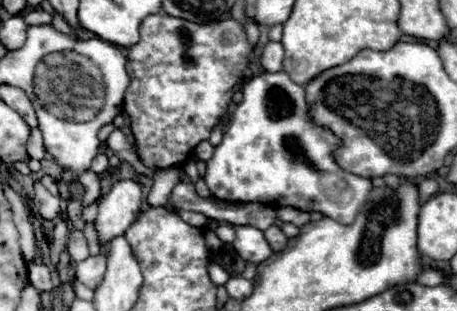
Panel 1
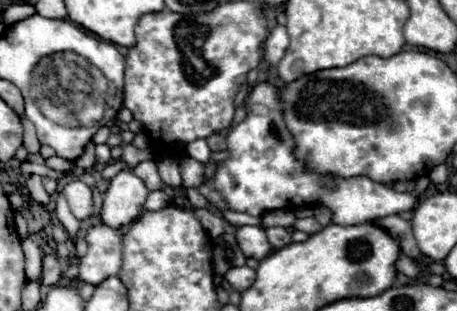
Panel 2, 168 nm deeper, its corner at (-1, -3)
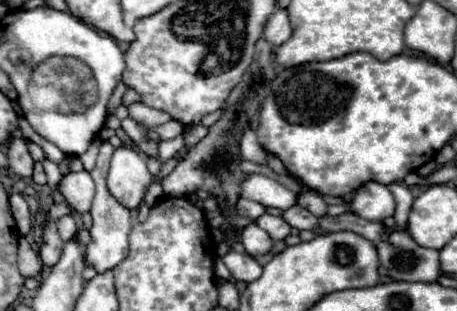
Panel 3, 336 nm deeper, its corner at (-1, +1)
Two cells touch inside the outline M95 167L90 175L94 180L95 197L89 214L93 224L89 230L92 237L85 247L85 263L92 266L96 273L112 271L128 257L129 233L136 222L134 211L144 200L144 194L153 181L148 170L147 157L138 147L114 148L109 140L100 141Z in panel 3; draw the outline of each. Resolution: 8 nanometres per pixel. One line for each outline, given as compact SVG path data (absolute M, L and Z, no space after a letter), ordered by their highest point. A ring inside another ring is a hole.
M109 140L100 141L100 150L98 151L95 167L91 170L90 175L94 180L95 197L93 198L92 209L89 214L92 216L93 224L89 230L92 237L90 243L85 247L85 263L92 266L96 273L112 271L120 262L128 257L129 253L129 233L136 222L134 212L121 206L120 203L109 193L107 187L107 174L112 155L115 148Z
M126 145L116 148L111 158L107 174L109 193L132 212L141 205L153 181L147 159L138 147Z

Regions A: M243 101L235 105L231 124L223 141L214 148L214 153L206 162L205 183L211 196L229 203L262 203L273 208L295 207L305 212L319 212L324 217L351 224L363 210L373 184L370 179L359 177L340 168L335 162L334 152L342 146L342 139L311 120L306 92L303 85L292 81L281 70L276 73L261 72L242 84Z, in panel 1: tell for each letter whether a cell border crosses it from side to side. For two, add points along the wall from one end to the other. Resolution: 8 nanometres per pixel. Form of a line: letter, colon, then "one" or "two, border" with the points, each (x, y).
A: one

